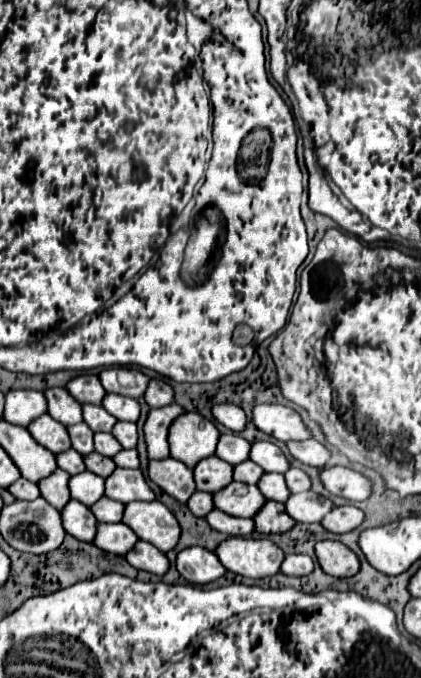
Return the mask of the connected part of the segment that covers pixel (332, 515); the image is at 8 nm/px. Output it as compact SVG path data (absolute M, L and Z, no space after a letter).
M339 506L339 508L333 508L329 512L329 516L325 516L325 520L321 524L329 532L345 534L345 532L355 530L361 522L363 522L363 512L359 508L355 508L355 506Z

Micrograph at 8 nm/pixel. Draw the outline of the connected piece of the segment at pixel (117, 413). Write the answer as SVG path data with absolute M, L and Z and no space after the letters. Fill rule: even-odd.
M105 394L105 400L101 404L117 420L137 422L137 418L139 418L139 402L135 398L117 396L117 394ZM131 416L135 416L135 418L131 418Z

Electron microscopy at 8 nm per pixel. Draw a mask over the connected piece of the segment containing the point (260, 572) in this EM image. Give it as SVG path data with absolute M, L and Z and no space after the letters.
M227 538L215 548L215 556L229 572L255 580L277 574L285 560L283 550L267 538Z

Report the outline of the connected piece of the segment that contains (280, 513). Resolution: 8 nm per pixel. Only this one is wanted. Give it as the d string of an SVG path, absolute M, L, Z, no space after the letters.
M267 500L263 504L263 508L255 514L253 522L255 530L261 534L281 534L295 526L295 520L285 512L285 506L273 500Z

